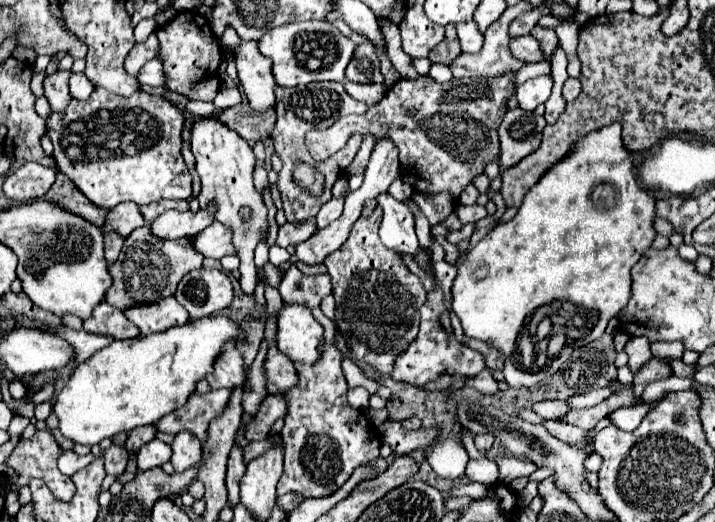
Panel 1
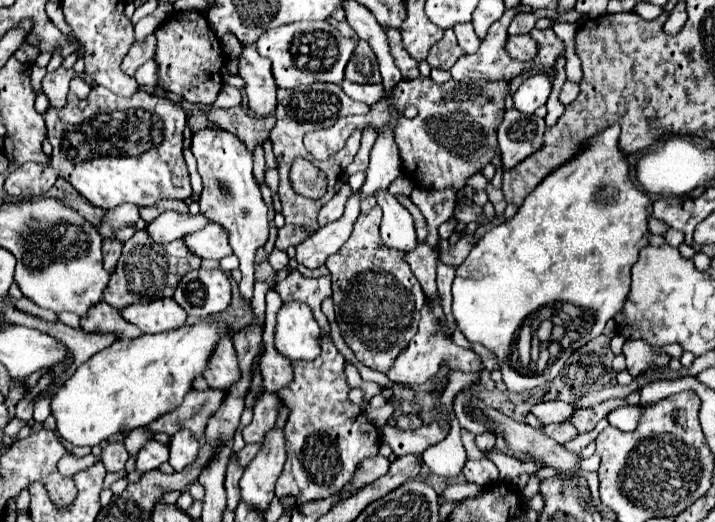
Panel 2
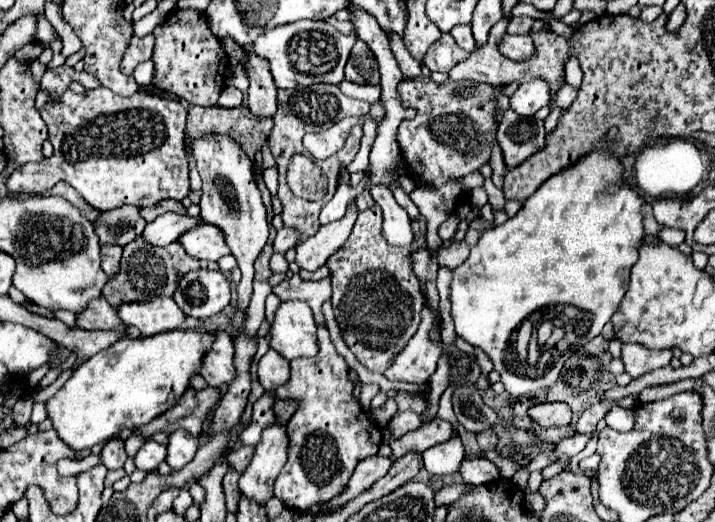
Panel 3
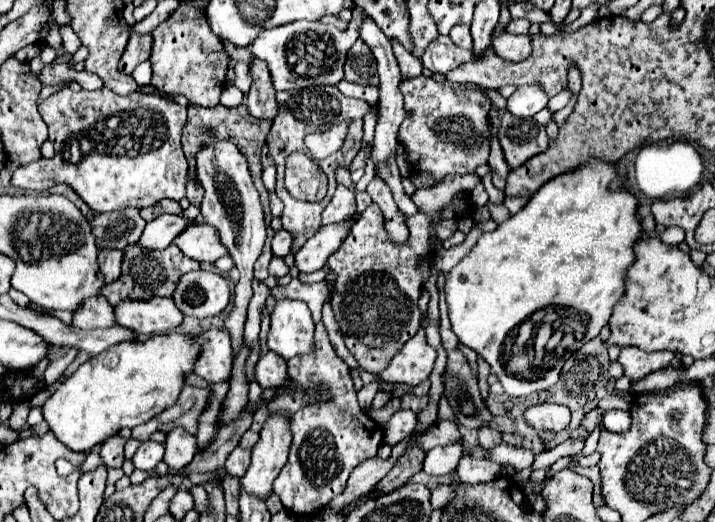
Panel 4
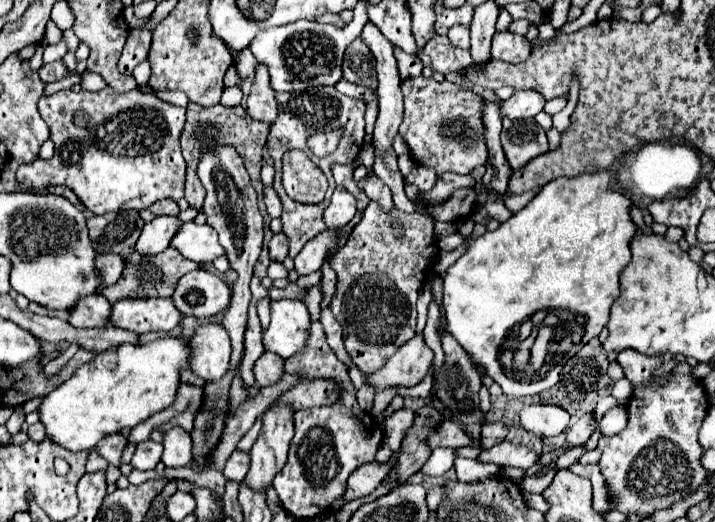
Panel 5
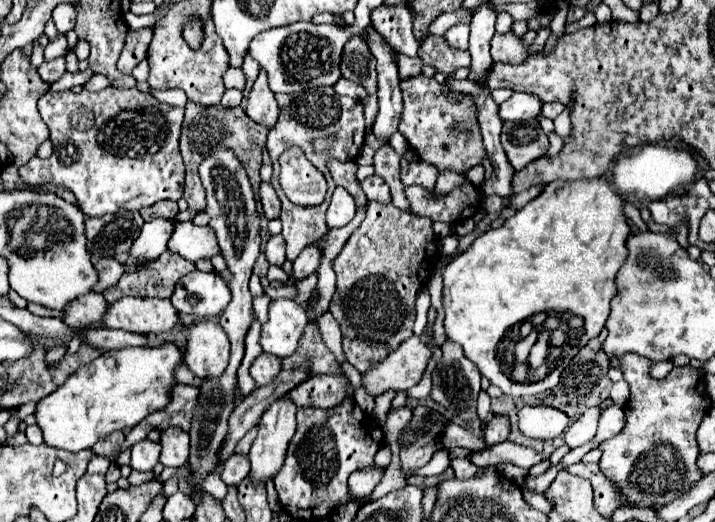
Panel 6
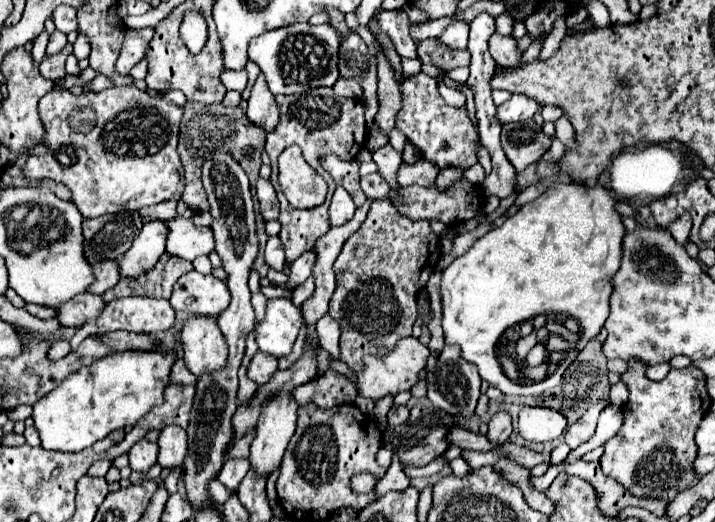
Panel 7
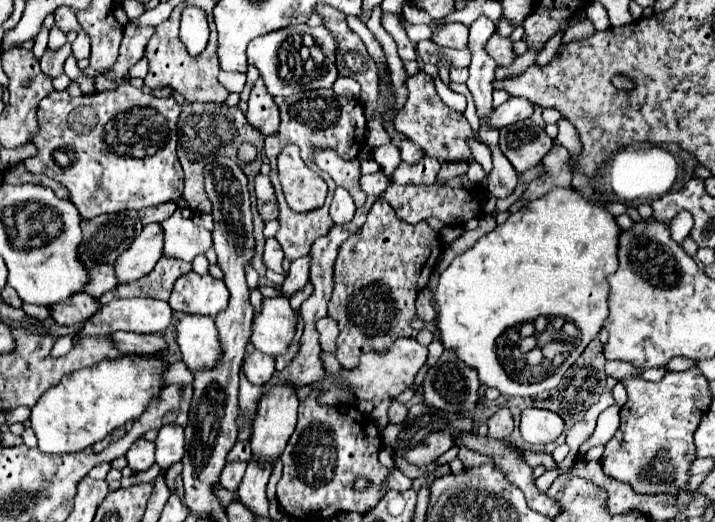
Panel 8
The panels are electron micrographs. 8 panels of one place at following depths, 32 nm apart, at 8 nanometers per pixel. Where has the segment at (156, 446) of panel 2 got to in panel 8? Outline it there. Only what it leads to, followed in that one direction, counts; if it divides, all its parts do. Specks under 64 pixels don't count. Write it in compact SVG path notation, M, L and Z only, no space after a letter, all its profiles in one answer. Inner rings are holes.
M140 438L136 440L130 450L126 452L126 460L128 460L128 466L134 470L134 472L142 472L142 470L148 470L152 464L154 464L154 444Z

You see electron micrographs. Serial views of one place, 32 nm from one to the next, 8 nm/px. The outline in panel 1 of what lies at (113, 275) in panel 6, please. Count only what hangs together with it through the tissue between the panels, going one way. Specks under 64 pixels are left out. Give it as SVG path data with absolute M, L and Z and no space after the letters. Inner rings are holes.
M104 236L104 258L108 260L108 268L116 262L120 250L122 250L124 238L120 236Z

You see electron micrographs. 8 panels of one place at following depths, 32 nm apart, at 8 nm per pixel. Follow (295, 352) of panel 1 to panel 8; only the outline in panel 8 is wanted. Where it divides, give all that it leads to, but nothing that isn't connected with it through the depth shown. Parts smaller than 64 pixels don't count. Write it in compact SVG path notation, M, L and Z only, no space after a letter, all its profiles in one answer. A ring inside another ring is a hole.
M284 296L264 298L260 314L252 320L250 342L264 354L282 354L292 340L292 324L296 324L296 312L290 308L290 300L284 300Z

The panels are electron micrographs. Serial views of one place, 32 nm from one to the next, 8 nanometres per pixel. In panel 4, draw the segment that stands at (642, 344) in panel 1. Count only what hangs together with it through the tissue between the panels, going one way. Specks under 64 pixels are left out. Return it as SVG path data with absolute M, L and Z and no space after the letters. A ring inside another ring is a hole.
M622 348L618 362L631 382L638 381L650 372L664 368L674 358L672 352L640 352L638 348Z

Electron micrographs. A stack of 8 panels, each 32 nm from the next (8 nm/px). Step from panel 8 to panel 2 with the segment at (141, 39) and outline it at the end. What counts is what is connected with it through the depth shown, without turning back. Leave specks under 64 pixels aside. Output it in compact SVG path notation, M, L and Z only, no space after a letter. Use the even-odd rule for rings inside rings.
M154 34L146 36L146 40L142 40L142 42L134 40L134 44L132 44L132 48L128 50L128 54L124 56L120 68L122 68L126 74L132 76L138 66L142 66L144 62L148 62L148 60L154 58L154 50L156 50L156 36L154 36Z

